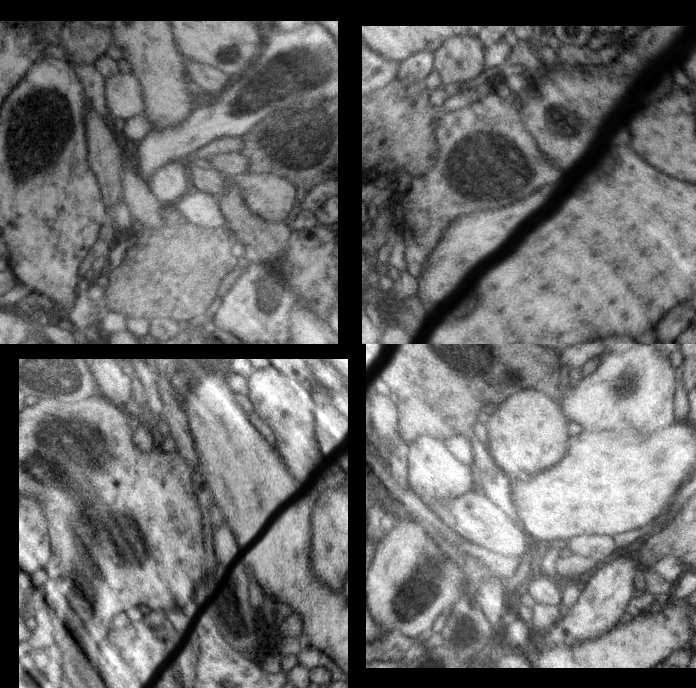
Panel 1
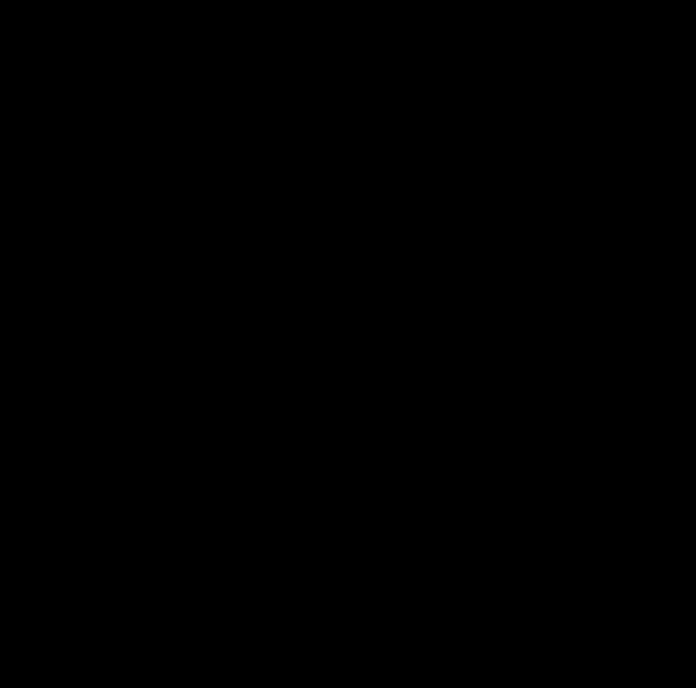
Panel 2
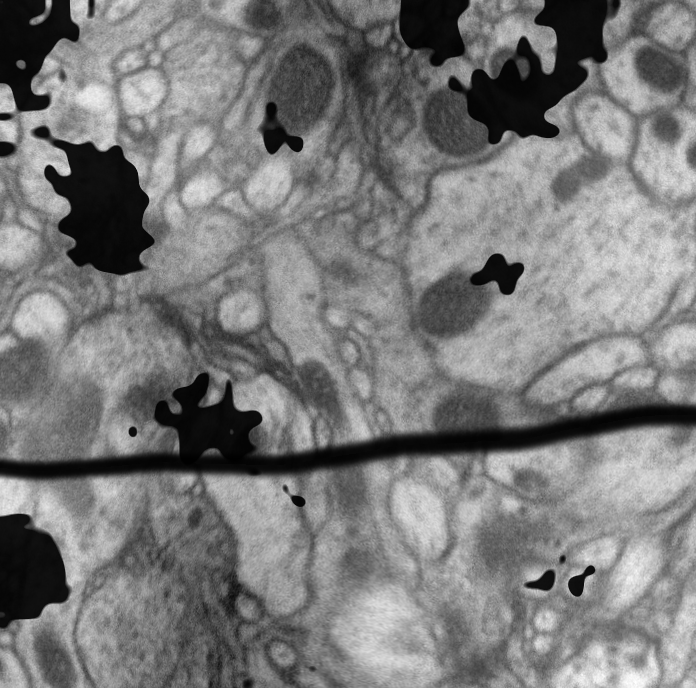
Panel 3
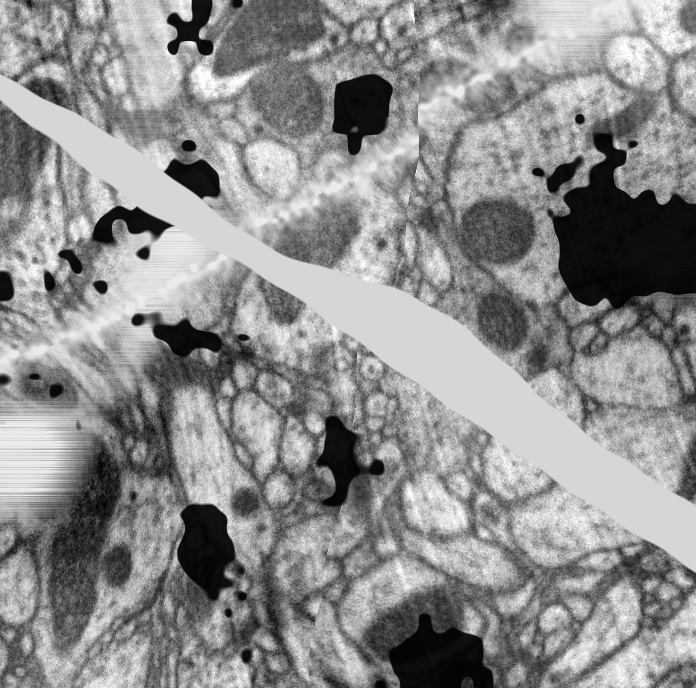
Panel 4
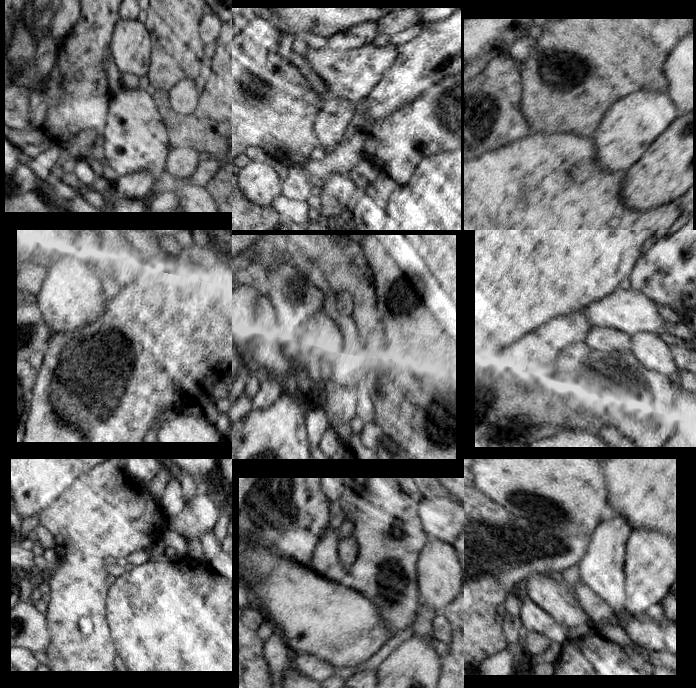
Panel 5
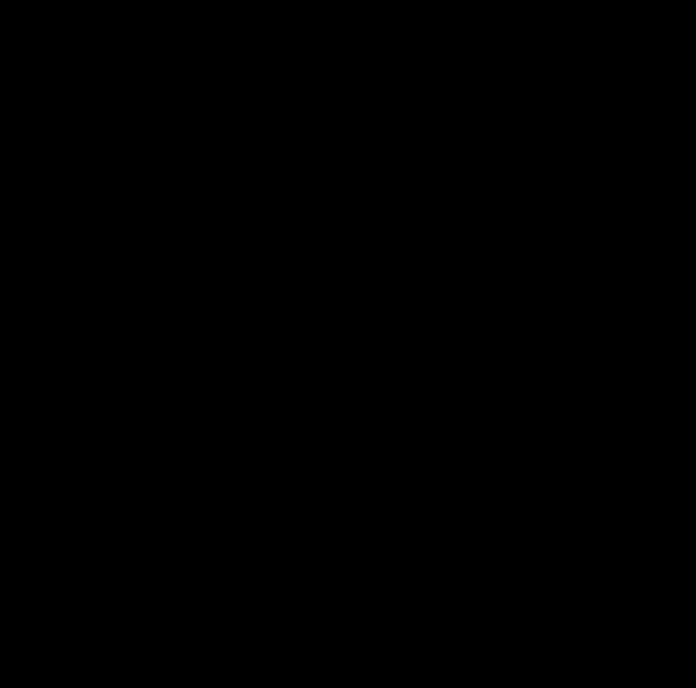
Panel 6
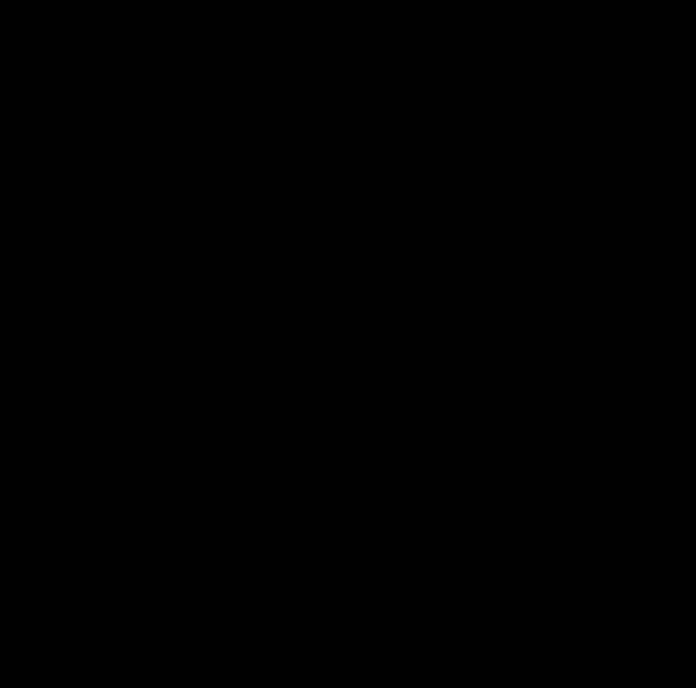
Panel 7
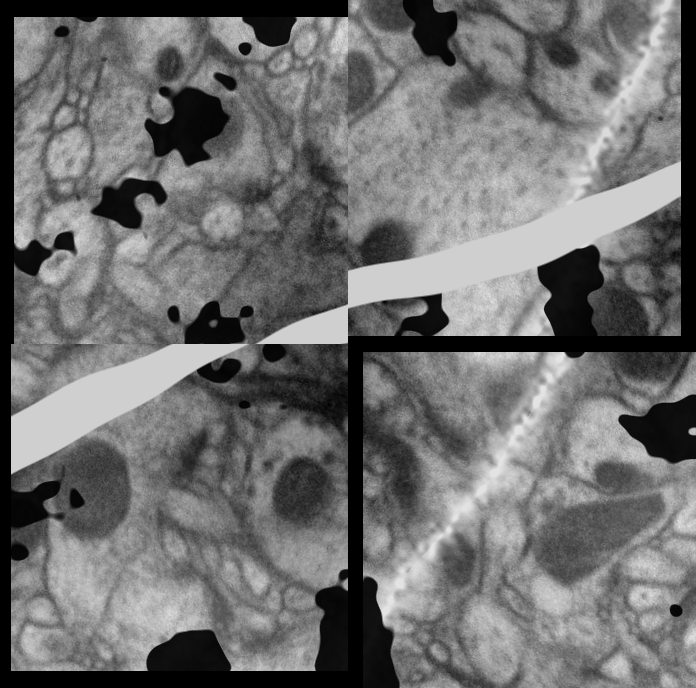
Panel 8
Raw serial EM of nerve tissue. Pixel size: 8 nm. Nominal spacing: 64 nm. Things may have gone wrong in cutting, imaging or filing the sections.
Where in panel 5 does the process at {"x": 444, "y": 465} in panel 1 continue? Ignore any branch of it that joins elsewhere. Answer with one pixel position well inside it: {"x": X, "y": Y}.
{"x": 442, "y": 573}

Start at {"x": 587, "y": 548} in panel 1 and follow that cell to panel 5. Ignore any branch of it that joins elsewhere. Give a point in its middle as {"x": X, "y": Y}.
{"x": 604, "y": 569}

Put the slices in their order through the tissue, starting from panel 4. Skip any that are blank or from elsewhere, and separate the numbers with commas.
4, 1, 3, 8, 5

